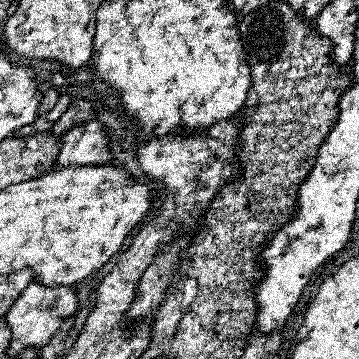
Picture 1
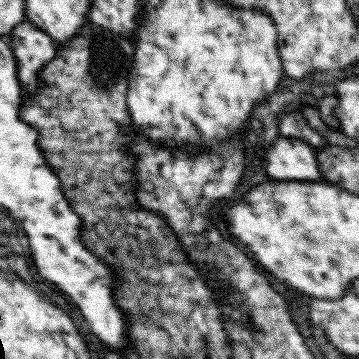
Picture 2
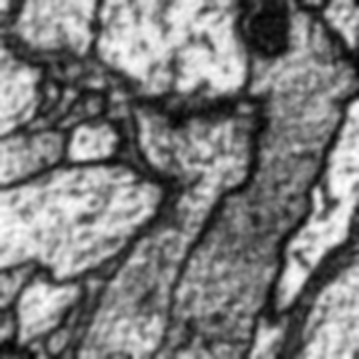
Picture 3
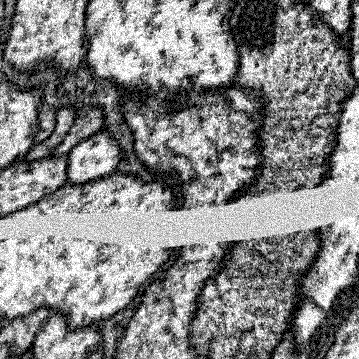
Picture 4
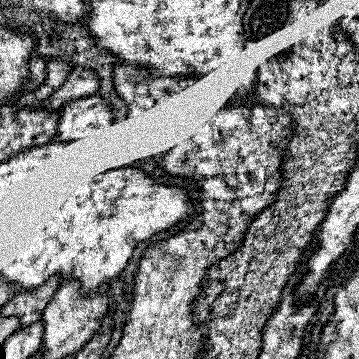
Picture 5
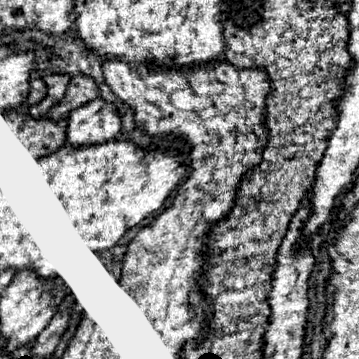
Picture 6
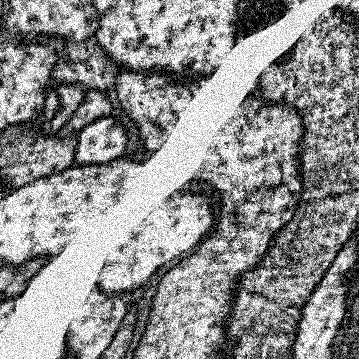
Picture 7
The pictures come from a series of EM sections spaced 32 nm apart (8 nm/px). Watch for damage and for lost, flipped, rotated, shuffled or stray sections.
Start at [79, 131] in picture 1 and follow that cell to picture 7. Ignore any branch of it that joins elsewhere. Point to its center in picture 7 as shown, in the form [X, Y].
[106, 140]

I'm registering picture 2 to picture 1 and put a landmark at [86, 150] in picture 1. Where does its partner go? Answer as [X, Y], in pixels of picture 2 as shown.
[294, 167]

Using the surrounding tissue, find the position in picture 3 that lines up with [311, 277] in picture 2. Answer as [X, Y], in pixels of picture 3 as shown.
[75, 261]

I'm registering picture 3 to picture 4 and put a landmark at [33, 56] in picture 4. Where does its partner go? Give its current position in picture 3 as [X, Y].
[44, 30]

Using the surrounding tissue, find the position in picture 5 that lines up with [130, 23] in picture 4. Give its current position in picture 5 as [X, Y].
[136, 9]

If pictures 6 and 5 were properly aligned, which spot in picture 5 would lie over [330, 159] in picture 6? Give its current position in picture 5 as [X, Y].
[352, 195]

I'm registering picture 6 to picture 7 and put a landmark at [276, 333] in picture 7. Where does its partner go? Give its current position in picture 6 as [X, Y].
[256, 288]

